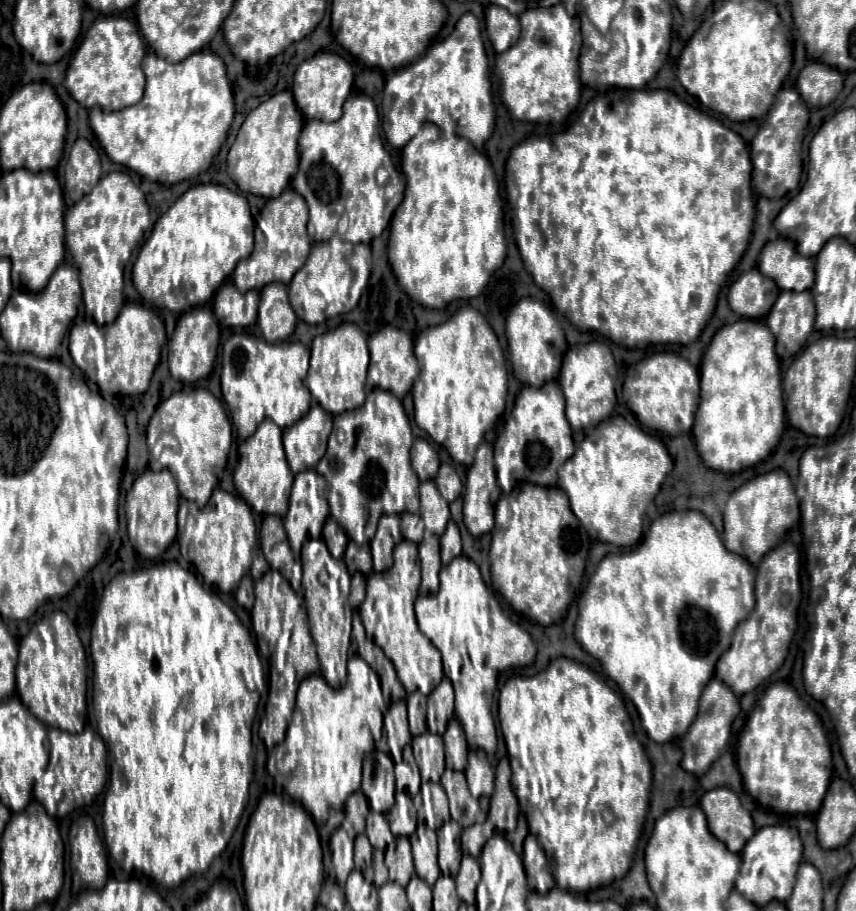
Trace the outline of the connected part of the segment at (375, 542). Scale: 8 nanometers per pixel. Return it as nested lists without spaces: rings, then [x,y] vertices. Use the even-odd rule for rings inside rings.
[[[398,515],[380,517],[376,535],[370,541],[370,551],[374,557],[374,571],[386,571],[392,565],[392,549],[398,541],[402,541],[398,523],[400,523]]]

